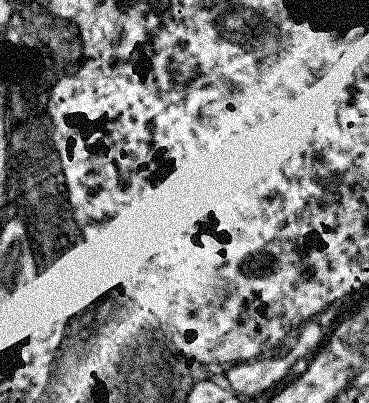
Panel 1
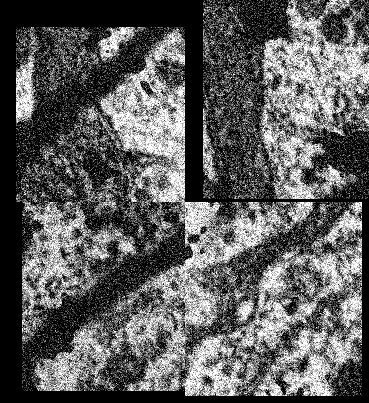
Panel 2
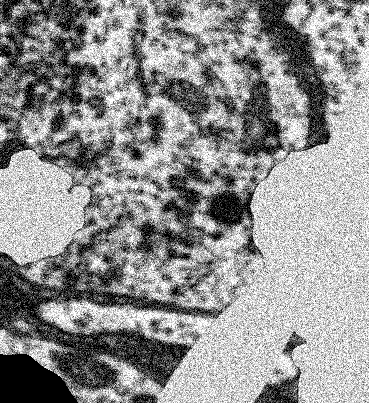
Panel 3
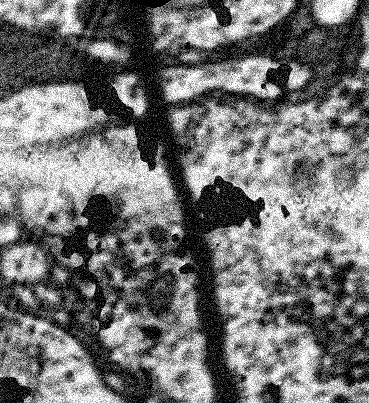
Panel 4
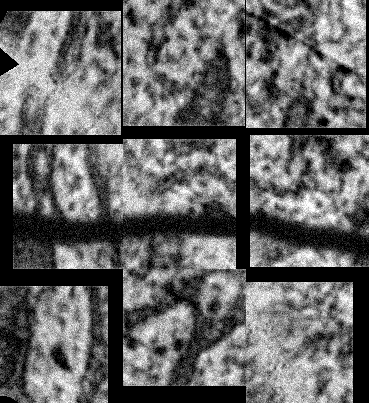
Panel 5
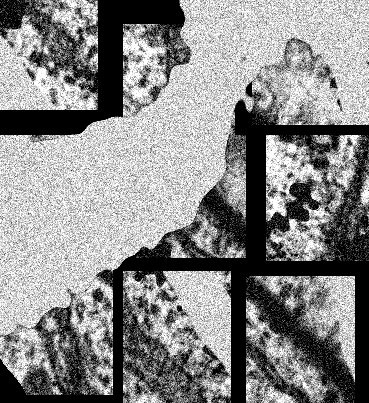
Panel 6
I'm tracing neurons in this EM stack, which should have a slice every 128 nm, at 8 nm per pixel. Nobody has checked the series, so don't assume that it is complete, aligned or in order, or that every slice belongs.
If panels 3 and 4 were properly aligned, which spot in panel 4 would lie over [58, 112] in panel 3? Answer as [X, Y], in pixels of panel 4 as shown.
[303, 267]

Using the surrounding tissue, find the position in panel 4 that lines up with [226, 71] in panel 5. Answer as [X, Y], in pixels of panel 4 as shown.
[246, 263]

